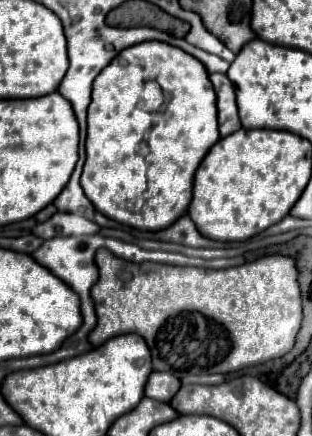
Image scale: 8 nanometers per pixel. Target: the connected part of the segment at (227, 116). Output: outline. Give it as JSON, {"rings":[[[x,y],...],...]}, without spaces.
{"rings":[[[213,73],[211,83],[217,93],[217,109],[219,109],[219,131],[221,137],[227,137],[241,129],[237,103],[235,103],[235,87],[223,73]]]}

